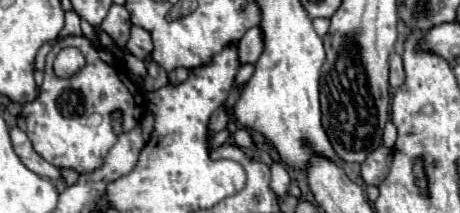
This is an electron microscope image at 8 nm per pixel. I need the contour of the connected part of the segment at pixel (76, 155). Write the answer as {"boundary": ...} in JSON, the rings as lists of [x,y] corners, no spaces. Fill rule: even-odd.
{"boundary":[[[66,37],[46,57],[44,67],[44,83],[40,85],[40,93],[32,103],[26,103],[22,113],[18,115],[18,127],[30,137],[38,155],[42,155],[48,163],[56,167],[72,167],[78,173],[94,171],[102,165],[108,149],[118,141],[118,135],[112,127],[112,115],[120,113],[122,131],[134,129],[138,123],[138,115],[144,115],[146,105],[144,99],[128,79],[126,71],[118,67],[110,55],[96,49],[86,37]],[[76,47],[82,51],[86,65],[76,71],[72,77],[56,77],[52,63],[60,49]],[[126,79],[126,83],[122,81]]]}

